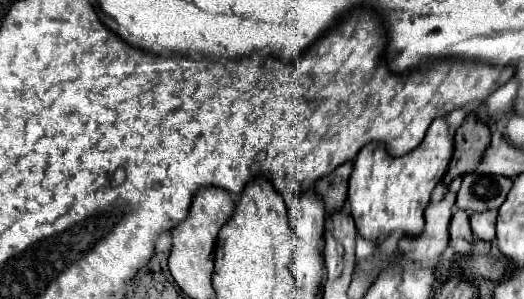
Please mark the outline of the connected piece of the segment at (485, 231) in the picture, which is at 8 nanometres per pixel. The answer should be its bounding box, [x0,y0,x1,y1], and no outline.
[471,210,497,240]

